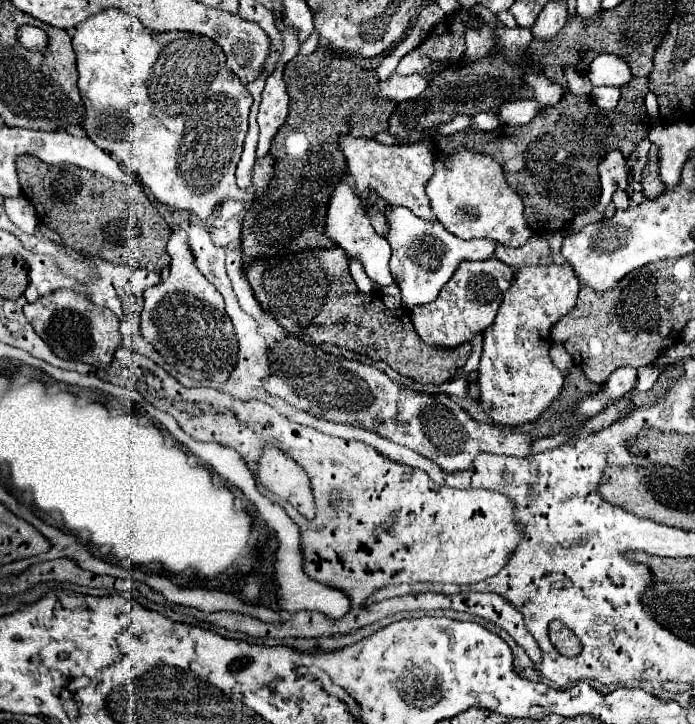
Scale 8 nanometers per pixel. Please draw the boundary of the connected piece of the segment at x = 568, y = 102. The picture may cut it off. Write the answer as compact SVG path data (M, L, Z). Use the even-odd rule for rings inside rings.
M634 77L622 87L622 97L612 111L596 107L590 95L564 95L560 103L548 107L544 115L538 115L528 125L508 127L502 125L490 133L478 133L472 129L458 131L456 135L436 137L436 147L444 155L452 155L460 149L472 149L476 153L500 161L504 177L510 189L514 189L524 201L524 217L536 235L548 235L560 231L572 223L580 213L596 209L600 199L598 163L608 151L622 151L626 157L648 133L644 119L644 97L648 93L648 79Z

